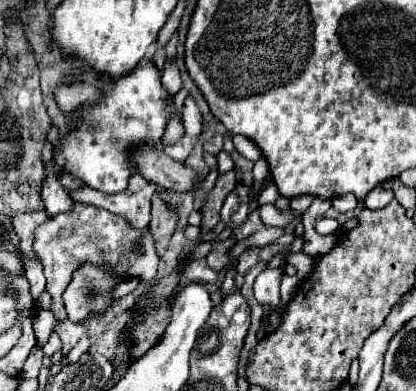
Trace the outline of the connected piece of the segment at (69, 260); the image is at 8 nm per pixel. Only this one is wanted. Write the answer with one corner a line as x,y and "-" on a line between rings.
75,204
69,212
57,214
47,222
43,222
41,226
37,226
33,232
33,252
45,266
47,292
53,298
51,312
59,322
67,320
67,310
61,296
69,286
73,272
81,264
91,262
95,266
109,266
109,272
115,278
153,280
159,262
149,228
137,230
123,216
111,214
107,210
89,204

